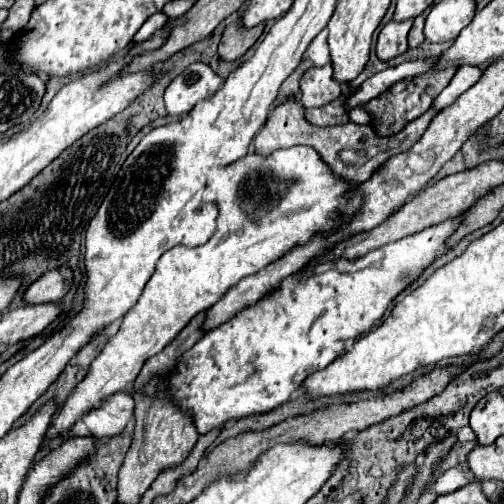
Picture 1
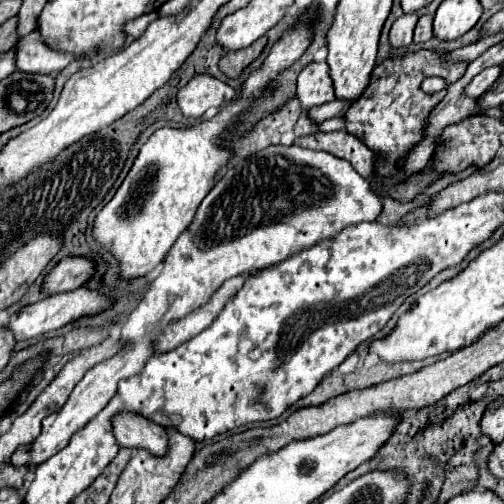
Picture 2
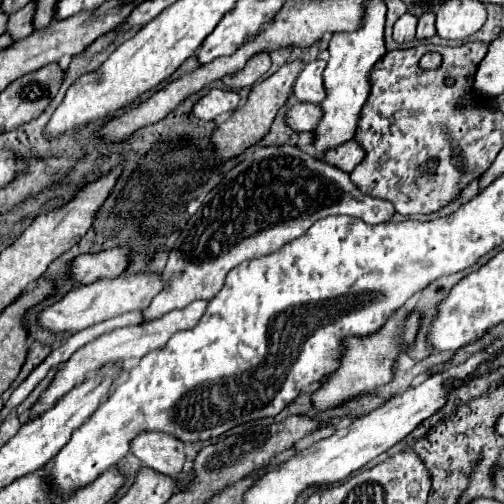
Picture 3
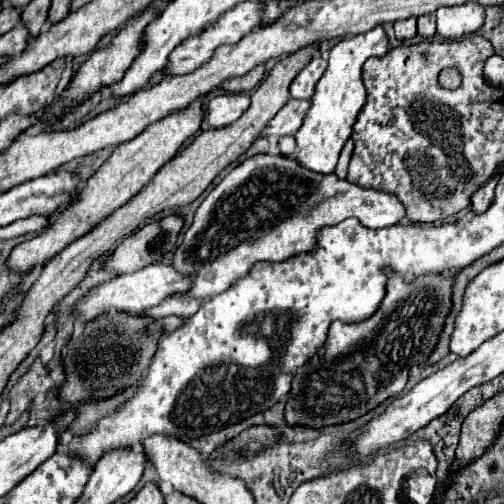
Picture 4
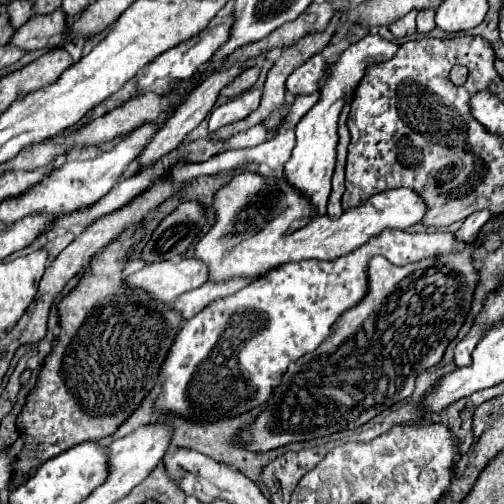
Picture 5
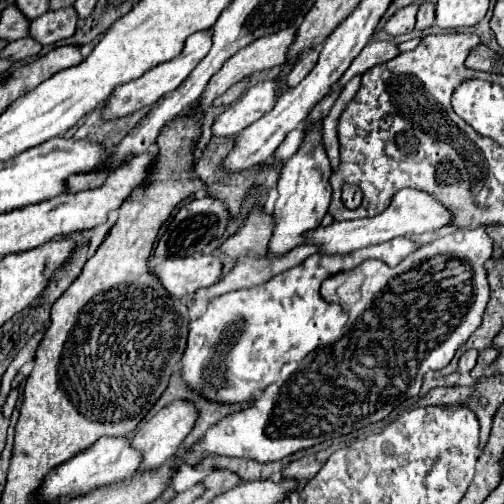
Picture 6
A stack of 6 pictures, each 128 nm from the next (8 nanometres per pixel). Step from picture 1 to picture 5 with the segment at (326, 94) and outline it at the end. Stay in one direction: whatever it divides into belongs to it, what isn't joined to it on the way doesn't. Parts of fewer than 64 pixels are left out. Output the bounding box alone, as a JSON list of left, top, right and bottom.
[286,54,326,96]

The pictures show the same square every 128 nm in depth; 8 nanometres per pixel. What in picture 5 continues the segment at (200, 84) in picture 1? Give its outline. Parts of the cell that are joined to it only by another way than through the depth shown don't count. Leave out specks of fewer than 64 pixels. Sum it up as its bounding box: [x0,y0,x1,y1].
[208,88,262,134]

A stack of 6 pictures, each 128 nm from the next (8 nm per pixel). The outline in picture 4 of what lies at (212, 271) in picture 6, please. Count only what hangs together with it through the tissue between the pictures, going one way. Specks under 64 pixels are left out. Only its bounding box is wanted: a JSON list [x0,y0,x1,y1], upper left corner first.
[76,264,192,322]

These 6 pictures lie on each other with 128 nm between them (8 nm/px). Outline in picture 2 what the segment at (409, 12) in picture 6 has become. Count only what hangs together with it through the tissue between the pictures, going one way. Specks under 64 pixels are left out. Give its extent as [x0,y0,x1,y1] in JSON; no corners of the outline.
[390,14,418,48]

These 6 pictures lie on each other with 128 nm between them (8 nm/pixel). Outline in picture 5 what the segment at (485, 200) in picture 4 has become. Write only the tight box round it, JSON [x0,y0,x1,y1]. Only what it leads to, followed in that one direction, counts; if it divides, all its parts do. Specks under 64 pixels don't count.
[232,210,492,452]

